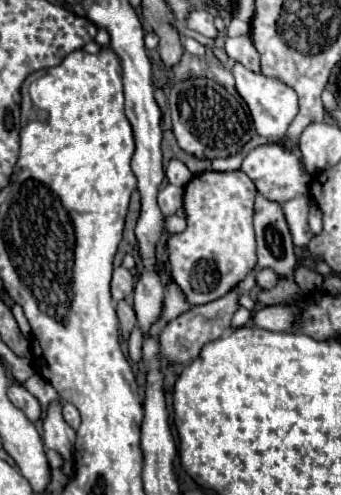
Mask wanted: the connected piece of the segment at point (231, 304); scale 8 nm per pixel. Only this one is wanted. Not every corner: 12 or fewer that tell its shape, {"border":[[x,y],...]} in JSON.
{"border":[[233,289],[169,321],[163,357],[185,363],[219,339],[239,309]]}

